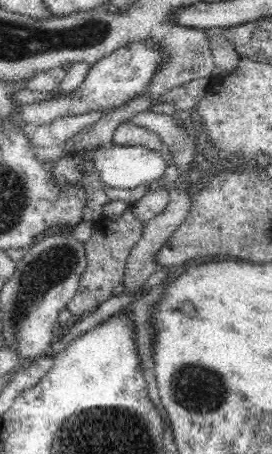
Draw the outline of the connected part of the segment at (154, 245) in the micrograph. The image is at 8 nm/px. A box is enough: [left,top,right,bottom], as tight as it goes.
[121,184,191,294]

